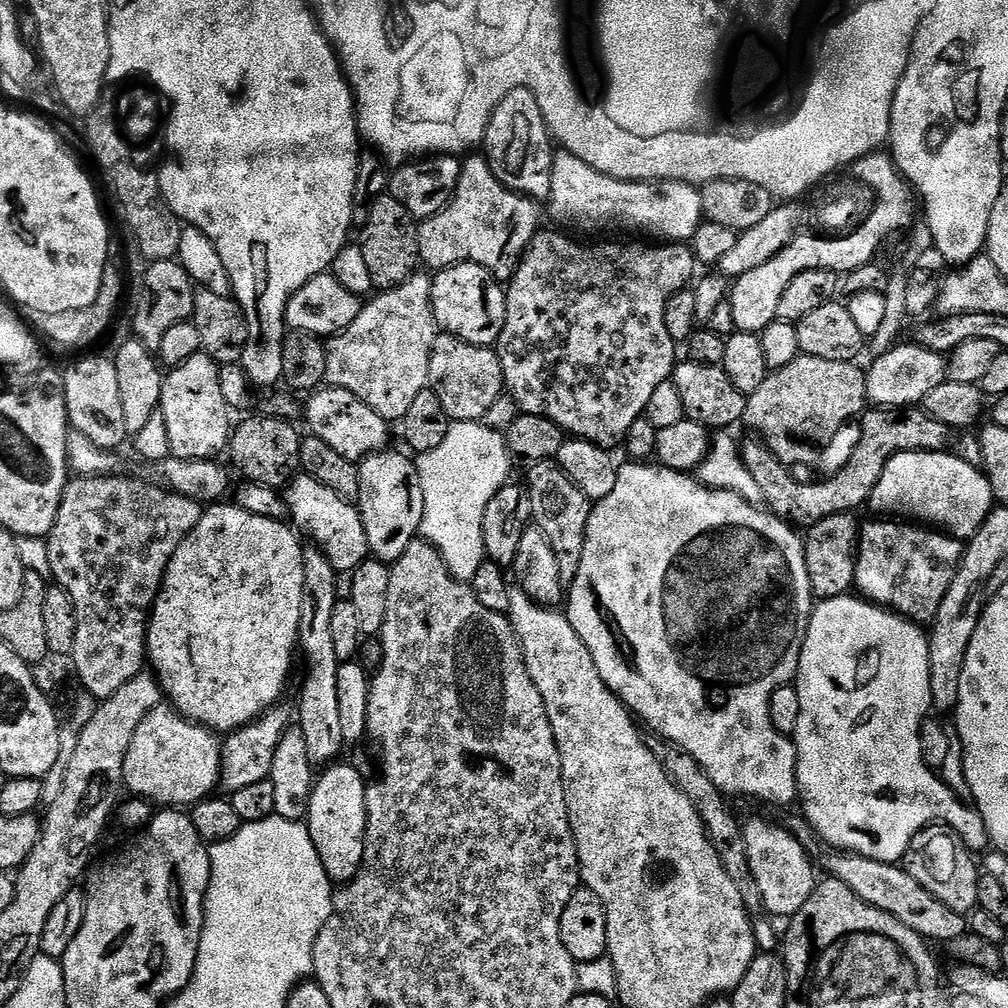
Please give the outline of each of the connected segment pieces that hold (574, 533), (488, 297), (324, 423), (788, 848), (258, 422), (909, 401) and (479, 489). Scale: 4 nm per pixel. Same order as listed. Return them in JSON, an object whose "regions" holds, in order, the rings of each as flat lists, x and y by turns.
{"regions":[[[545,462,534,464,527,469,526,487,532,500,532,515,535,523,548,535,548,540,560,559,565,570,579,565,584,554,584,539,588,521,592,519,593,505,578,490,578,486,560,468,559,463]],[[455,264,452,268,439,269,432,276,432,309,437,329,449,336,457,336,458,339,470,342,474,346,486,348,495,345,496,341,500,339,502,330,508,324,507,301,508,297,501,281,477,264]],[[331,386,321,387,307,397,308,409,304,412,304,420,308,423,308,432,319,440,326,442,332,450,338,450,342,458,359,462,373,452,383,452,389,447,389,421,382,418,362,398,350,394,350,390,342,390]],[[752,820,743,825,746,856,754,874,754,882,758,882,758,890,762,890,764,909,769,917,785,916,791,918,806,906,810,894,818,883,818,875,812,869,812,860,808,857,805,841,795,836,787,827,771,824,768,820]],[[275,414,268,416,252,416,235,425,230,441,230,453,236,468,245,477,245,481,254,484,264,484,277,490,287,489,297,474,301,471,300,446,302,435,292,425,291,419]],[[915,342,900,344,884,352,872,365,867,365,864,381,868,400,876,408,911,408,919,405,938,386,948,379,948,361,941,353,926,350]],[[453,421,446,439,435,450,419,453,415,457,418,478,422,478,424,495,424,517,420,527,420,536,440,551,454,576,465,582,472,582,478,570,485,564,484,534,482,524,486,518,486,508,490,500,509,483,514,465,514,457,508,449,507,437,493,430,481,421]]]}

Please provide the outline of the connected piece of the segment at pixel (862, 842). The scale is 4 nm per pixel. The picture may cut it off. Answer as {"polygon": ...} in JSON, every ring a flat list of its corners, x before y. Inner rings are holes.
{"polygon":[[856,594,821,600,812,609,812,617,808,620,806,638,802,646,802,654,798,662,794,686,798,690,798,703,802,706,798,717,798,730,794,733,796,745,796,781,800,787,799,799,804,800,803,819,808,821,808,827,817,837,821,836,832,850,857,852,878,862,894,864,903,861,906,850,917,834,930,824,941,819,940,800,944,804,956,804,956,793,944,784,941,777,926,762,922,754,922,738,920,731,924,721,929,719,933,707,932,691,930,690,930,646,929,633,921,625,907,620,899,612,890,608,881,608,871,600,861,598]]}

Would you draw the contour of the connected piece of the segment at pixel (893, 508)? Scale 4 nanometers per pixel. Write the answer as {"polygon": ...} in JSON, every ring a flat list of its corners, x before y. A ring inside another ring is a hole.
{"polygon":[[947,451,903,452,890,458,878,478,878,486,874,486,870,501,870,508,876,511,873,513,911,518,965,542,978,534,993,507,993,488,985,473]]}

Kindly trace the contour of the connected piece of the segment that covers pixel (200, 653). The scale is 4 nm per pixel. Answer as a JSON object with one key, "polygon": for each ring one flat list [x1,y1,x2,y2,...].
{"polygon":[[216,502,203,509,198,526,178,546,174,558,164,575,164,584,156,596,156,604,148,621,148,654,147,663,151,671,156,673,164,695,182,716,203,724,205,728,217,733,227,734,236,732,242,726,252,723,264,715,270,708,281,703,280,695,288,684,288,675,292,672,292,655,298,652,300,639,300,619,304,613,304,550,300,544,301,537,283,519,272,520,269,517,259,517,258,514,248,513,246,509,237,507,232,502]]}

